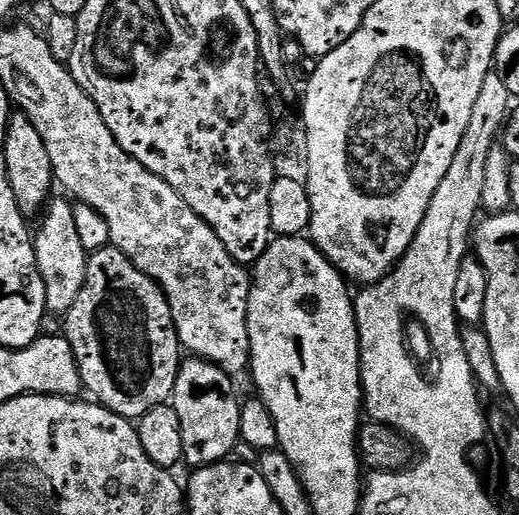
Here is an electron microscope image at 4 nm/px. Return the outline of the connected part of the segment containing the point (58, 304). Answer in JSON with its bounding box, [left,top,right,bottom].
[34,203,88,312]

